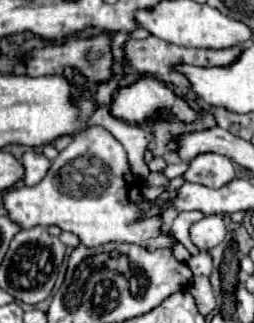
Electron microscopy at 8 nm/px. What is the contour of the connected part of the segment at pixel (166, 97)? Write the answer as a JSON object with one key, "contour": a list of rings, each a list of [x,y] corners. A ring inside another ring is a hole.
{"contour":[[[150,75],[142,77],[134,87],[120,89],[110,105],[110,113],[126,123],[140,123],[150,117],[154,119],[158,109],[164,109],[164,119],[196,119],[196,111],[184,99],[178,99],[170,89],[162,85],[160,79]]]}

